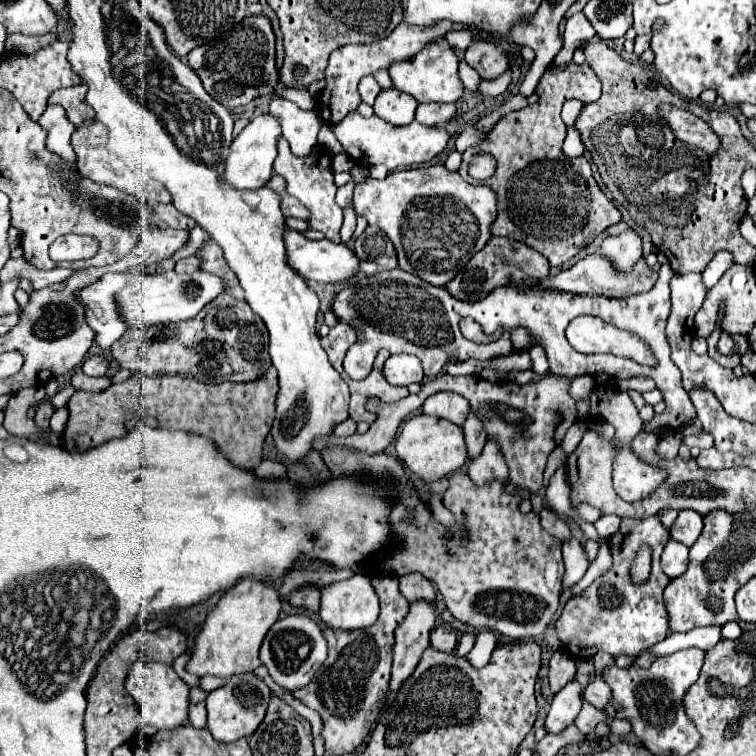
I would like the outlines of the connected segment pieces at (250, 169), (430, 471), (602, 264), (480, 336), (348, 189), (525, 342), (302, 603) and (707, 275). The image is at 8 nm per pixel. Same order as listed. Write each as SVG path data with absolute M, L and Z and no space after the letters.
M258 115L250 119L250 123L244 127L244 131L232 141L230 155L224 163L224 171L220 173L220 181L228 183L236 189L260 189L270 177L272 177L272 163L276 159L276 141L280 137L282 129L278 121L270 115Z
M414 415L404 423L404 429L396 439L396 453L398 461L402 461L402 465L408 467L424 483L434 483L440 481L442 477L450 477L452 473L462 469L462 465L468 459L462 427L446 419L428 415Z
M592 253L592 255L586 255L584 259L580 259L574 267L570 269L564 269L556 275L550 275L548 279L540 281L538 287L544 287L544 289L558 289L558 291L568 291L568 293L578 293L578 295L602 295L602 297L612 297L612 299L622 299L622 297L628 297L628 295L636 295L636 293L644 293L648 291L654 283L656 283L656 277L658 273L648 269L648 265L642 261L636 263L636 267L630 271L630 273L620 273L616 271L610 261L598 253Z
M469 317L463 318L460 321L460 329L462 329L462 335L466 339L470 339L470 341L478 344L488 344L495 339L494 336L485 335L480 324Z
M350 181L350 183L346 183L346 185L342 185L340 189L338 189L338 193L336 193L336 203L340 205L340 209L346 209L346 207L350 207L352 205L352 191L354 191L354 181Z
M518 327L518 329L512 331L512 345L514 345L514 349L522 351L522 349L530 347L530 343L534 343L534 337L532 337L532 333L528 333L526 327Z
M306 585L290 593L290 605L292 607L306 607L310 613L318 611L318 599L320 591L316 585Z
M728 251L716 253L716 257L714 257L714 259L708 263L708 267L704 269L704 285L706 285L708 289L712 289L714 283L722 277L722 273L728 271L732 265L734 265L732 253L728 253Z

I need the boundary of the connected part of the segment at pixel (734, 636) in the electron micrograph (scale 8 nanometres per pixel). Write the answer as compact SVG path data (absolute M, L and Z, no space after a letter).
M737 621L726 623L721 630L721 639L729 639L736 641L742 635L742 630Z

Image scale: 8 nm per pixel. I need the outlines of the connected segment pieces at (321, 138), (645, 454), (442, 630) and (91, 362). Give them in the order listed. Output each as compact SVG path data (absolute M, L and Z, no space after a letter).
M324 124L318 134L318 144L325 149L330 149L332 153L342 153L342 145L338 143L330 126Z
M640 431L640 433L632 439L632 453L636 453L640 459L644 459L644 461L648 461L648 463L654 465L654 461L658 459L658 455L654 453L656 443L658 443L658 435L656 435L656 433Z
M442 625L442 627L436 627L432 633L430 633L430 645L434 649L440 649L444 653L452 653L454 651L454 629L450 625Z
M92 355L90 359L84 361L84 373L90 375L90 377L98 377L98 375L104 375L106 369L108 369L108 361L104 359L104 355Z

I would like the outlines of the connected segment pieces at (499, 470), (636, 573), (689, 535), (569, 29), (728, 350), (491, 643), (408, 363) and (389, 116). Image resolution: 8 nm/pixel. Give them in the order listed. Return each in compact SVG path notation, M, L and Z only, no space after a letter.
M486 441L482 455L468 463L468 475L476 485L488 485L490 481L508 481L506 461L494 441Z
M643 545L638 550L638 557L636 557L634 567L632 567L632 579L634 581L640 583L640 581L644 581L650 575L651 555L652 550L647 545Z
M692 509L680 511L674 525L670 527L672 539L676 539L676 541L680 541L680 543L684 543L688 547L694 545L700 531L702 531L702 515L692 511Z
M576 13L568 19L566 23L565 31L563 34L563 47L562 49L568 49L564 51L564 63L568 63L573 59L574 51L582 47L586 41L590 41L594 37L594 27L588 23L588 19L582 15L582 13Z
M722 333L720 335L720 341L718 341L718 353L722 353L722 355L732 355L732 353L736 353L736 345L734 345L734 341L730 339L730 335L728 333Z
M478 633L476 635L476 643L472 647L472 651L466 655L468 663L472 667L486 667L488 661L490 661L490 655L496 647L496 637L492 633Z
M390 355L384 363L384 375L390 385L412 385L424 381L422 365L414 355Z
M386 89L376 97L374 113L390 125L408 125L414 121L418 101L398 89Z

